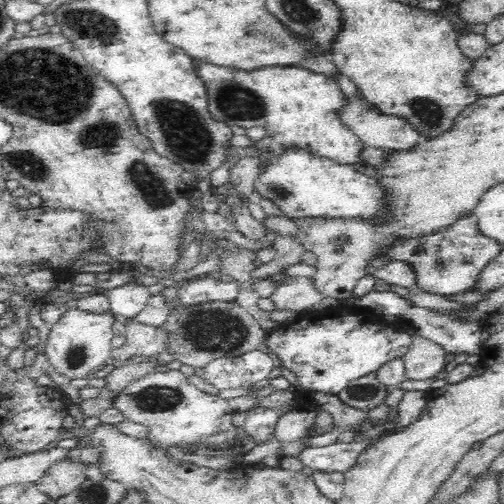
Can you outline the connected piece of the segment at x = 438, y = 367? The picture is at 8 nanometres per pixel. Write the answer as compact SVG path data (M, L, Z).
M417 336L403 356L405 380L432 381L445 368L447 352L438 344Z

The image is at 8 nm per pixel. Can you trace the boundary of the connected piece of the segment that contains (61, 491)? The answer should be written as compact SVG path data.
M66 456L55 460L34 483L42 494L56 501L78 488L85 478L83 464L74 456Z

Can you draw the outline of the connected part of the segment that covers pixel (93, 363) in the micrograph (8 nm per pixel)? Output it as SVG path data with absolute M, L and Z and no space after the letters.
M70 310L48 334L46 347L44 349L52 370L66 376L68 380L78 378L89 378L92 375L100 374L111 362L110 354L113 347L111 324L117 317L112 314L94 316L85 312Z

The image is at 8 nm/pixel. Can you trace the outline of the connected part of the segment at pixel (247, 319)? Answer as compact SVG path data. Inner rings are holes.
M176 295L166 299L166 303L168 314L159 326L160 332L169 338L165 342L165 350L172 354L174 360L188 364L197 371L215 358L241 355L254 350L268 336L254 317L236 301L210 301L198 306L188 306L182 304L182 299L178 299Z

